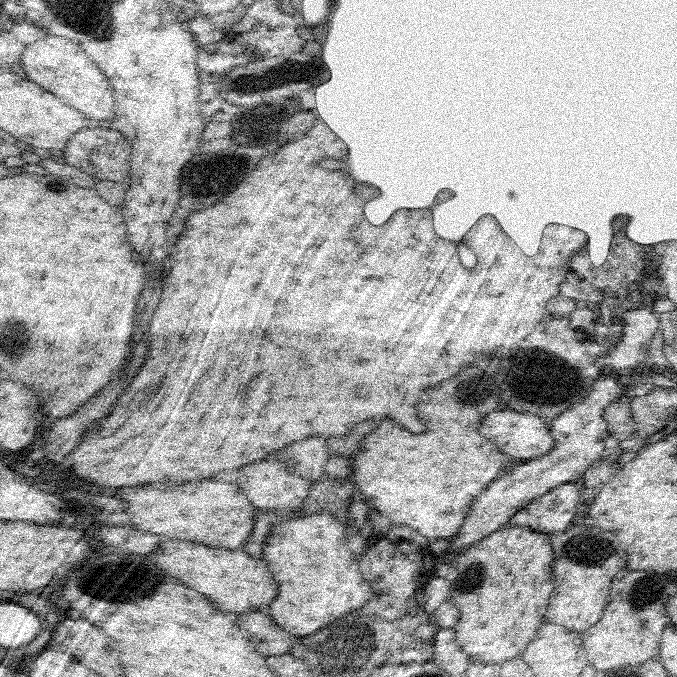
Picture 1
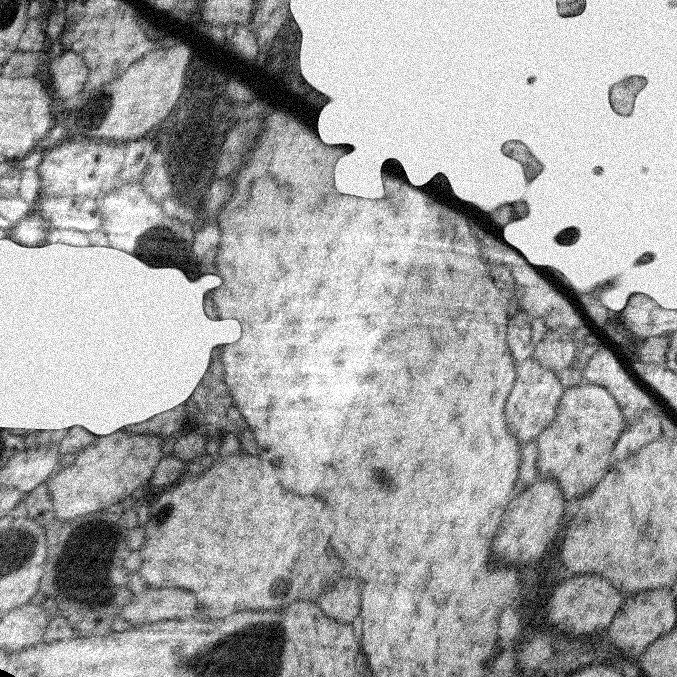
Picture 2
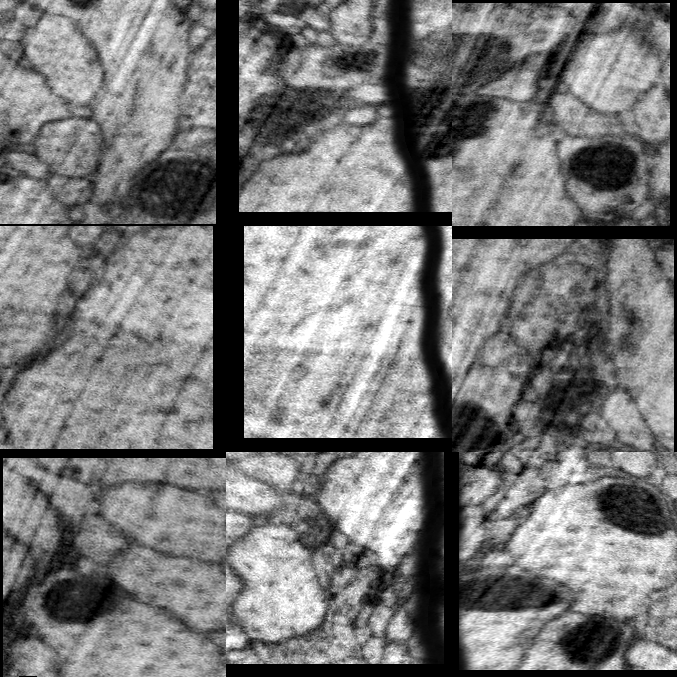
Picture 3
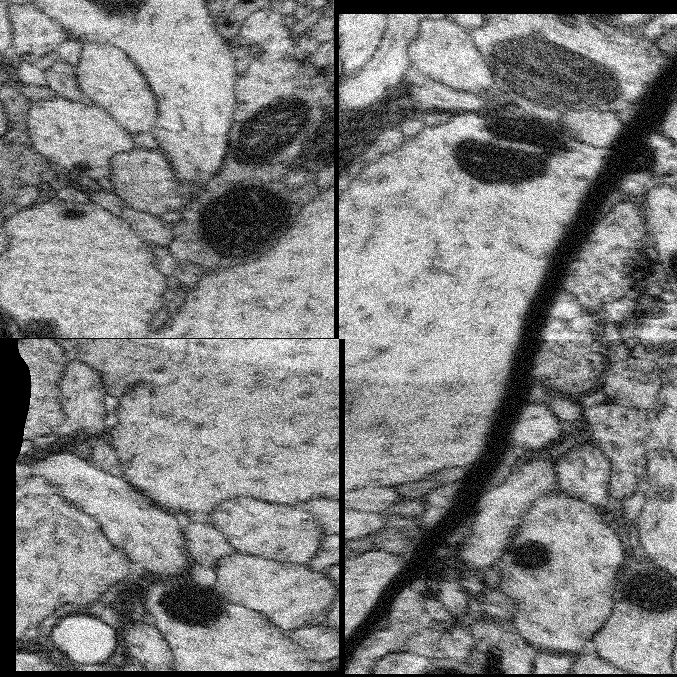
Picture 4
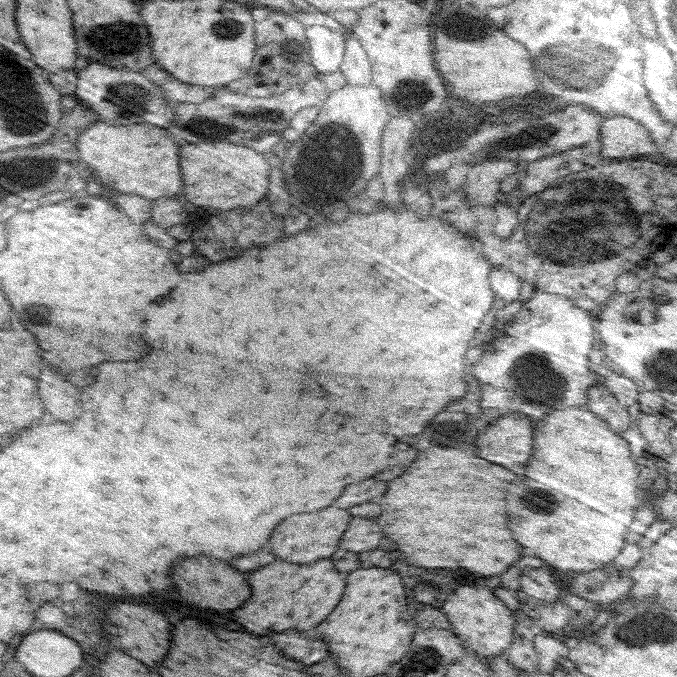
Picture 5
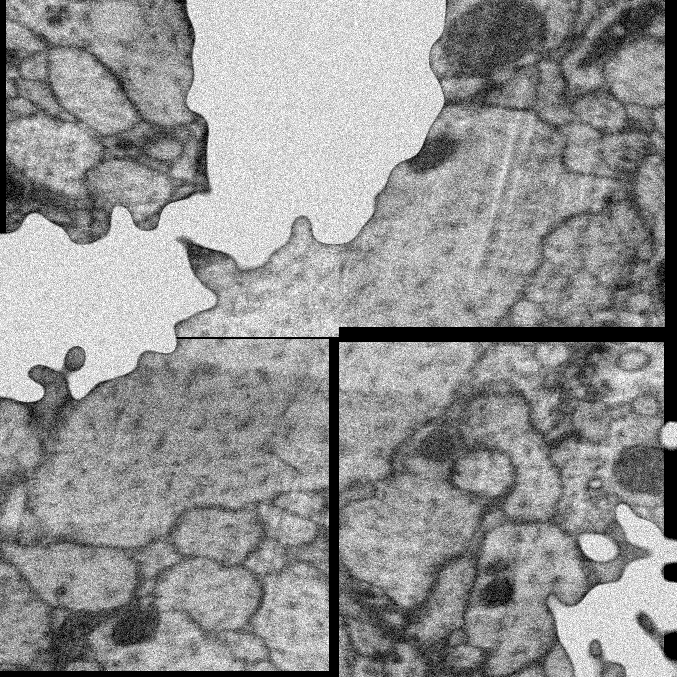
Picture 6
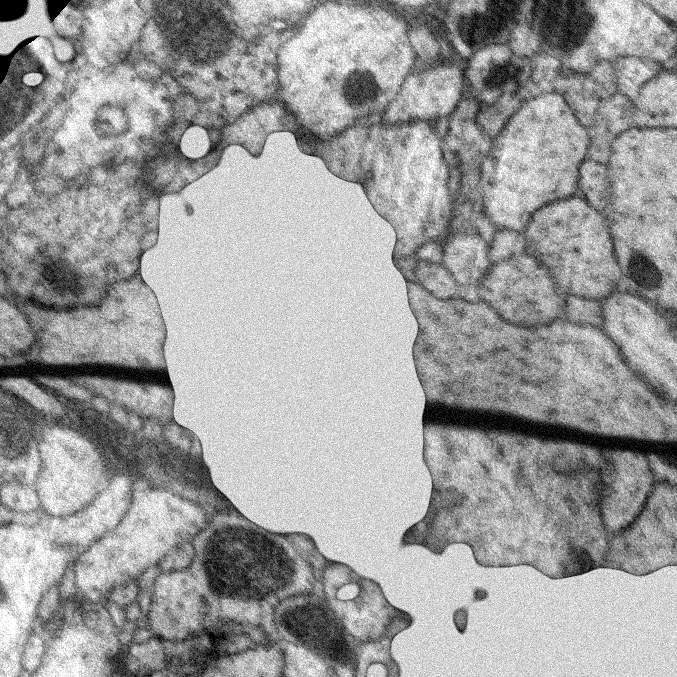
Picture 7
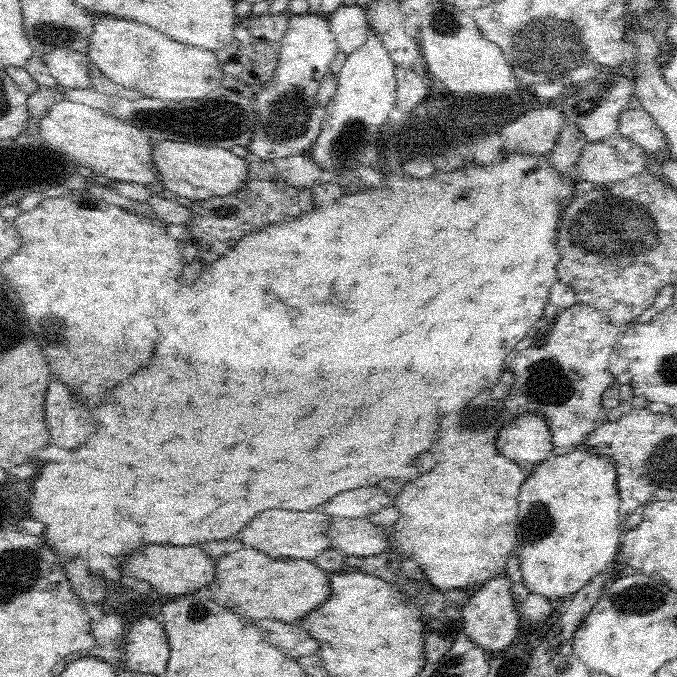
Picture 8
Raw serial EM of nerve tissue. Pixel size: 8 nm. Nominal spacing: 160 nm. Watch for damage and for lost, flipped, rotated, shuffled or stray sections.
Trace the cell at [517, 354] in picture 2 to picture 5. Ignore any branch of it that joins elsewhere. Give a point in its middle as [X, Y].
[356, 493]

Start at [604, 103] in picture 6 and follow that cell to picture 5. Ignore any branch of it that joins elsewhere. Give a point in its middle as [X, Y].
[624, 140]

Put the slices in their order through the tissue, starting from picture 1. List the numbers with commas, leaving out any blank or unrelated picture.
1, 3, 4, 6, 7, 8, 2, 5

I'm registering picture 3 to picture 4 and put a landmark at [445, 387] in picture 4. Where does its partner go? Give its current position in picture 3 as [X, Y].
[391, 361]

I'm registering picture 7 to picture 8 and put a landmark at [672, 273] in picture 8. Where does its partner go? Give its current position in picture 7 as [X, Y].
[55, 190]

